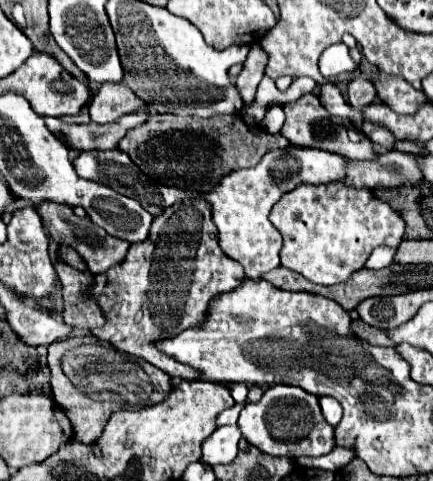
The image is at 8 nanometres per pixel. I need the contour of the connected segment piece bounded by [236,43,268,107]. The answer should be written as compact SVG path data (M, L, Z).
M254 43L252 49L250 49L250 55L246 59L246 65L242 67L242 71L240 71L238 79L236 79L236 87L238 87L240 95L242 95L244 107L248 107L254 101L256 87L258 87L260 79L264 77L266 61L268 61L268 55L264 55L264 51L260 49L260 45Z

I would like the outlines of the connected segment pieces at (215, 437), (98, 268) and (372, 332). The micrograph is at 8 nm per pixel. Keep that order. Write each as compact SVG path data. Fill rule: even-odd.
M238 425L218 427L204 443L202 443L202 461L208 465L232 463L238 457L238 441L240 441Z
M42 201L38 207L36 207L38 215L42 217L42 225L46 227L48 235L58 243L58 245L66 245L66 247L72 247L82 259L84 263L88 265L88 269L98 275L102 271L108 271L108 267L120 263L120 259L124 259L130 243L124 241L124 239L116 239L112 235L108 235L102 227L94 225L88 217L80 219L74 215L72 207L66 205L66 203L54 203L54 201Z
M360 319L352 321L352 333L356 333L360 339L364 339L364 341L368 341L372 345L378 345L378 347L394 347L394 343L388 339L386 331L376 329L372 325L366 325Z

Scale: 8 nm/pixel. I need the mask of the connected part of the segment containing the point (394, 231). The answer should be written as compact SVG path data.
M326 183L320 187L300 185L294 191L284 193L272 207L270 221L284 237L284 245L280 249L280 265L304 275L308 281L318 285L336 285L346 281L354 271L366 265L370 253L378 245L398 247L404 235L404 221L394 215L392 207L376 199L372 191L356 187L336 187L336 183Z

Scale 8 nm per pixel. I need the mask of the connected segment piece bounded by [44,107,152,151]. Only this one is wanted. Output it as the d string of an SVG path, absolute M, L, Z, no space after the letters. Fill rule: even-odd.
M140 107L138 111L130 115L122 115L118 121L112 121L108 125L96 125L94 121L90 121L88 125L68 125L56 117L44 117L44 121L52 133L64 133L72 147L90 151L90 149L118 147L120 139L126 135L128 129L134 129L146 123L150 117L152 117L152 111L148 107Z

